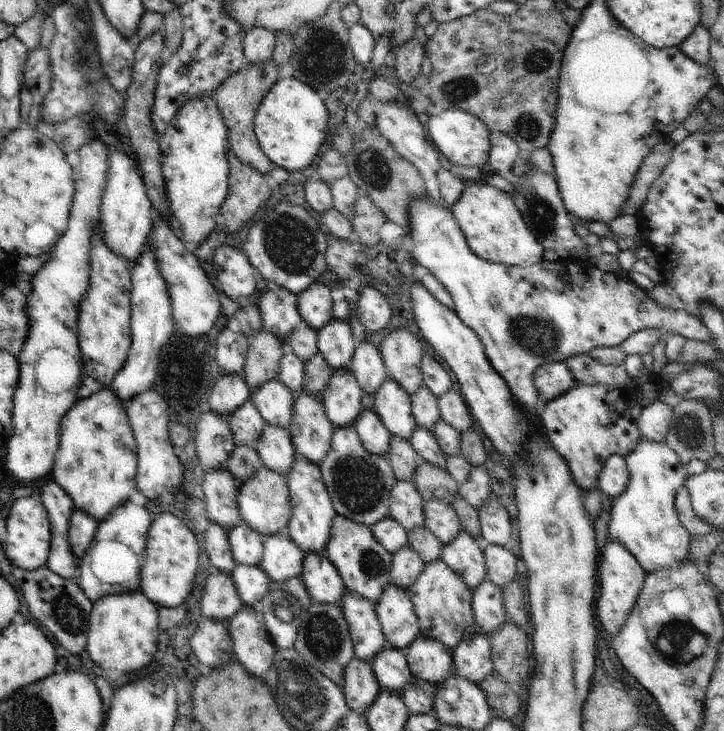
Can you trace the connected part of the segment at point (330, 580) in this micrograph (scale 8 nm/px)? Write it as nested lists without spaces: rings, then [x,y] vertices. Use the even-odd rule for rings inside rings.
[[[308,552],[304,556],[301,576],[306,590],[316,604],[340,604],[345,586],[336,566],[325,552]]]

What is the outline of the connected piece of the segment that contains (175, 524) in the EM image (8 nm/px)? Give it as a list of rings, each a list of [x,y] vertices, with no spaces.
[[[169,510],[152,521],[146,539],[145,558],[140,568],[140,589],[148,600],[164,608],[176,608],[188,600],[194,588],[201,549],[188,525]]]

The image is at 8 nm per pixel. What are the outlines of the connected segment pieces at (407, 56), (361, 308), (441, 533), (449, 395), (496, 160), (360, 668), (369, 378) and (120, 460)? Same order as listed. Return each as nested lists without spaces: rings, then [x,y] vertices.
[[[410,38],[406,44],[400,44],[398,50],[394,50],[395,74],[401,82],[412,86],[412,82],[421,74],[422,60],[427,56],[425,44],[418,42],[416,38]]]
[[[362,286],[358,290],[360,296],[356,302],[356,316],[363,325],[364,334],[380,332],[388,326],[392,316],[388,298],[374,286]]]
[[[436,498],[424,505],[423,526],[426,526],[443,545],[446,545],[461,532],[461,520],[452,505]]]
[[[456,385],[446,391],[446,394],[440,396],[438,399],[438,408],[441,419],[444,422],[448,422],[461,435],[472,428],[473,414],[468,408],[463,394]]]
[[[492,131],[489,136],[489,165],[494,173],[502,175],[510,174],[513,165],[519,160],[523,153],[520,152],[516,142],[507,134]]]
[[[354,657],[346,666],[343,692],[351,710],[366,714],[381,689],[370,662]]]
[[[361,339],[357,343],[348,369],[354,372],[358,384],[368,394],[375,394],[382,383],[390,378],[379,348]]]
[[[112,387],[104,388],[86,400],[80,400],[66,412],[60,424],[60,444],[56,453],[54,468],[50,477],[58,482],[72,498],[76,510],[92,516],[96,522],[104,522],[114,512],[114,508],[126,504],[128,500],[138,498],[137,492],[137,442],[130,424],[127,409],[116,396]]]

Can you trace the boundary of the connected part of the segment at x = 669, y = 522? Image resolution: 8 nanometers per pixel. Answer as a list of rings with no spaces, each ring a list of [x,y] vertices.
[[[644,438],[625,460],[630,482],[624,494],[612,499],[610,538],[612,542],[620,542],[636,558],[645,575],[664,568],[676,570],[688,560],[691,541],[691,534],[680,522],[675,507],[676,494],[688,477],[686,468],[668,444]]]

